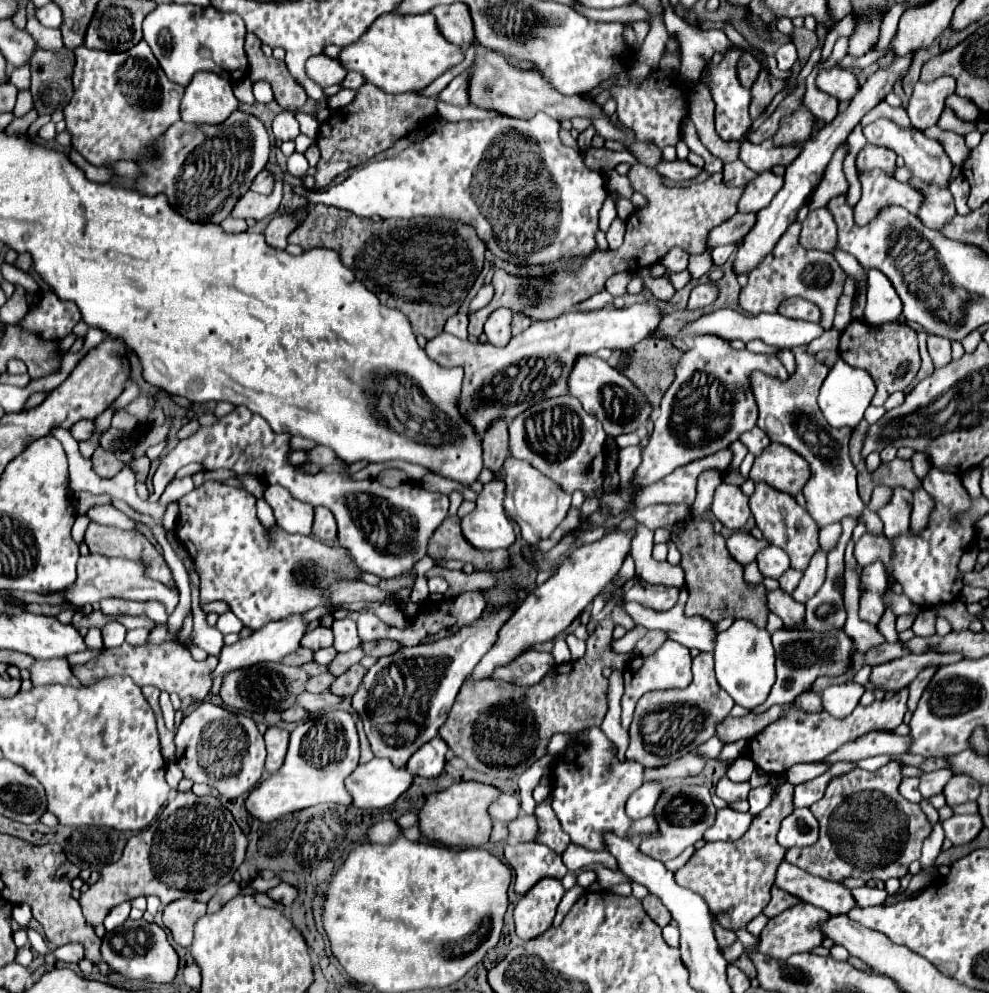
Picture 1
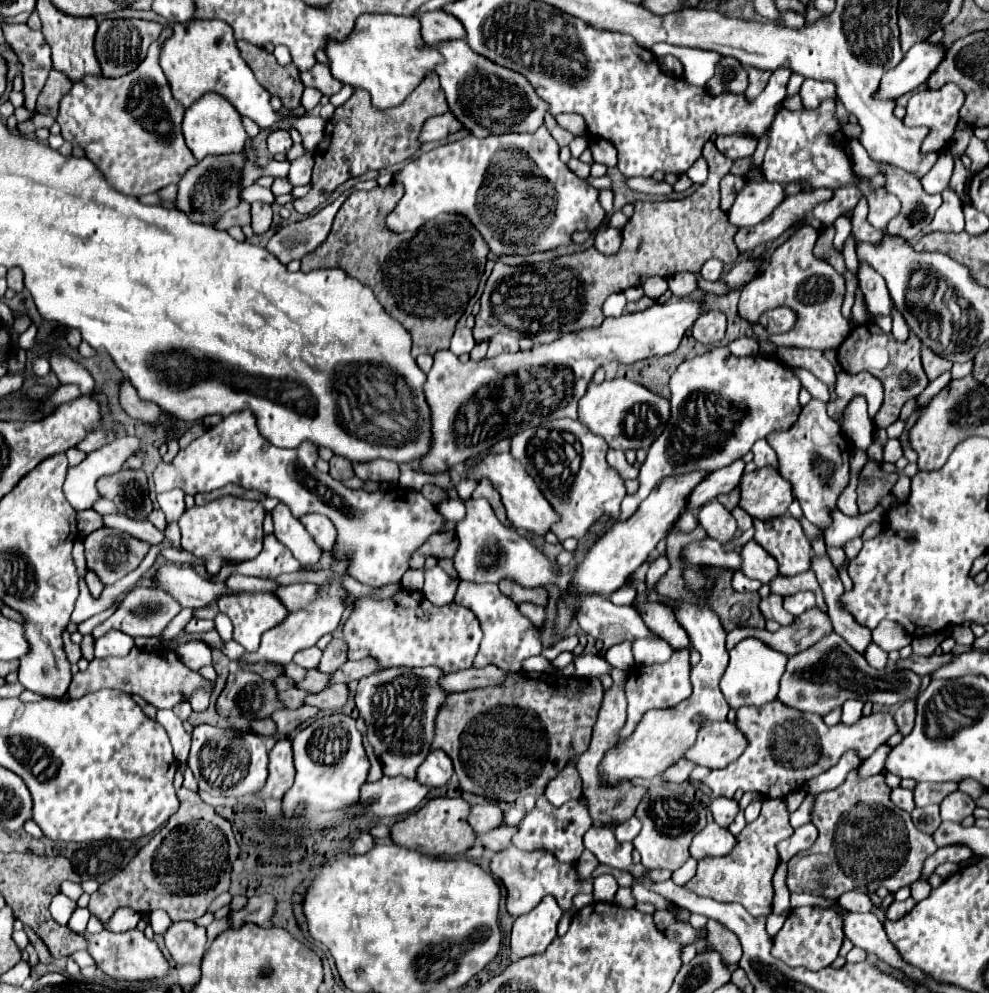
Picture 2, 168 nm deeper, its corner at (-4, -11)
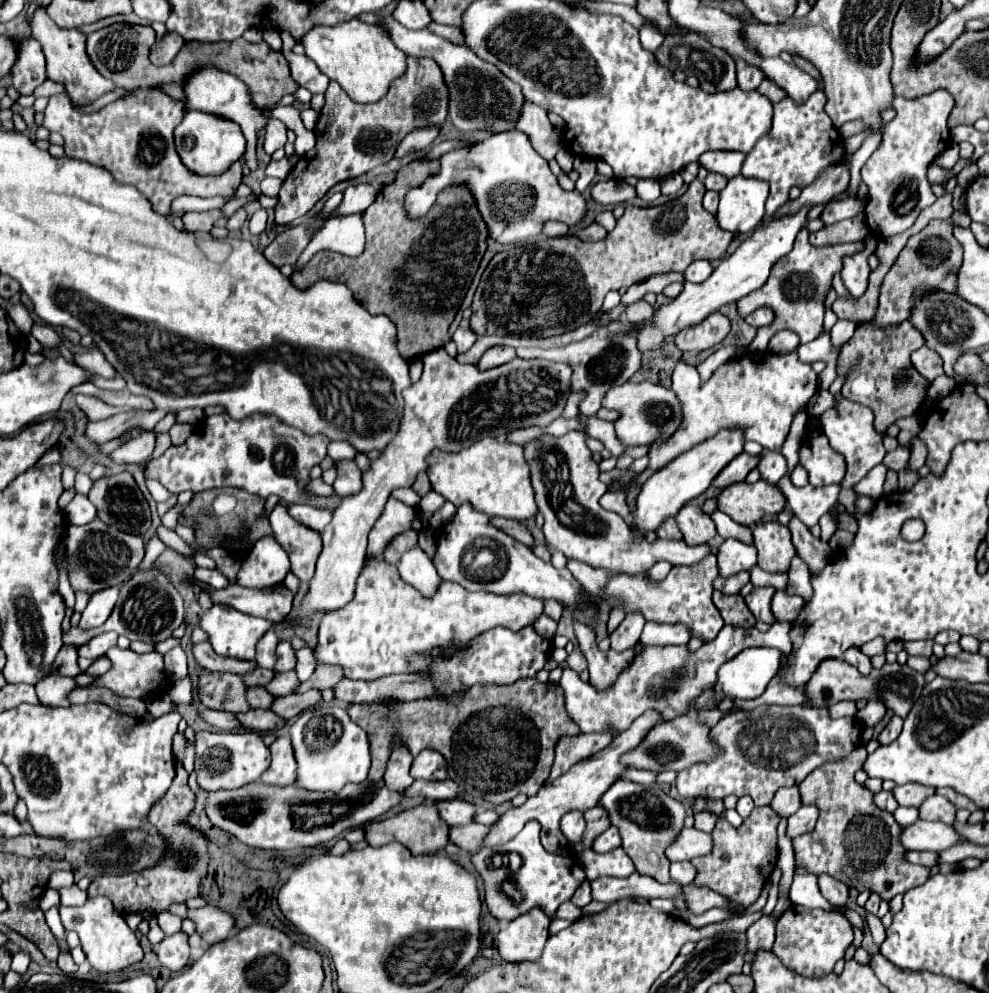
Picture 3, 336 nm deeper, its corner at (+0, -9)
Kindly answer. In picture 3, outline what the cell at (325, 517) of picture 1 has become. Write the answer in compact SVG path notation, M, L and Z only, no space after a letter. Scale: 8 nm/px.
M293 504L293 506L289 506L289 514L297 522L301 522L301 524L305 524L305 526L317 530L317 532L323 532L323 528L331 520L331 510L315 508L315 506L307 506L307 504Z

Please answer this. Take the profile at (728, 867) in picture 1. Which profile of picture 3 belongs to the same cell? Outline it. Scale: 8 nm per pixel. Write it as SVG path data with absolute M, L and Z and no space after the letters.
M771 806L763 808L753 808L747 820L739 828L733 828L725 812L717 814L717 824L715 830L711 832L713 838L713 848L709 854L693 858L691 864L697 868L697 886L707 886L719 894L723 894L727 900L735 900L743 904L745 908L751 906L759 894L761 888L765 886L767 878L771 876L775 864L777 864L777 824L779 824L779 814L773 812Z

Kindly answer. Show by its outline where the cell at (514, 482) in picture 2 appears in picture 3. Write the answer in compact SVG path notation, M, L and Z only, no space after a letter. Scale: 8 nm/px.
M485 438L473 444L471 448L465 448L461 452L431 452L427 460L427 476L431 480L431 486L435 492L439 492L445 500L453 502L455 508L459 508L463 502L469 502L473 510L485 514L485 516L503 516L513 520L527 520L537 514L537 506L533 500L533 488L529 480L529 464L525 464L523 446L513 442L499 442L495 438Z

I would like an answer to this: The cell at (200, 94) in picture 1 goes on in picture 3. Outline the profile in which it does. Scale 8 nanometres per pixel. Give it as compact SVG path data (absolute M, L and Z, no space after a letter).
M189 112L175 128L175 148L189 172L197 176L219 176L245 154L245 136L237 124L225 118L205 112Z

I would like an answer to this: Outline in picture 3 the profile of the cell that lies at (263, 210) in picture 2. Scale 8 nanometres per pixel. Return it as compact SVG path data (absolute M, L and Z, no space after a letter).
M239 208L229 220L227 220L227 230L239 230L247 222L247 214L243 208Z

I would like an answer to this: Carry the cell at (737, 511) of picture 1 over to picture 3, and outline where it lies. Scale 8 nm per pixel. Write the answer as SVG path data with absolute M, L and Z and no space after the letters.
M685 504L677 512L675 522L683 534L683 540L691 546L707 544L717 534L713 520L695 504Z

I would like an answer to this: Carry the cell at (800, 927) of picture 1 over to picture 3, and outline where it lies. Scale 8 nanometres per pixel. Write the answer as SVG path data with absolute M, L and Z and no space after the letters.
M791 906L777 922L777 938L773 944L773 954L783 960L783 964L803 976L825 976L833 972L837 960L845 956L845 950L853 942L853 926L843 914L811 910L803 906Z

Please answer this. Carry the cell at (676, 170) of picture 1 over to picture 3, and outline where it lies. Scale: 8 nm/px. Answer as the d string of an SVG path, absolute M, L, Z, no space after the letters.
M611 178L611 180L603 180L597 182L591 188L591 200L595 200L597 204L603 206L615 206L615 204L623 204L635 198L635 188L625 184L619 178Z

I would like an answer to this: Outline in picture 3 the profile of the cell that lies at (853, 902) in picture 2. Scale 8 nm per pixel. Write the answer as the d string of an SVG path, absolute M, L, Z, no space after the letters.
M821 874L821 876L819 876L819 890L821 890L821 894L823 894L831 904L845 906L847 900L849 900L847 884L843 884L843 882L839 882L839 880L833 880L829 874Z

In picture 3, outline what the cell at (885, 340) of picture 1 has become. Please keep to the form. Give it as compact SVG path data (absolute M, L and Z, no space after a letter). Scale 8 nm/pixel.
M903 322L901 326L889 328L885 332L879 328L873 328L869 324L859 324L853 338L841 348L837 372L847 374L847 382L843 384L843 390L841 390L843 398L853 400L849 380L855 380L859 374L867 374L877 380L875 394L869 400L865 398L863 404L869 404L869 408L873 410L875 430L879 434L885 434L887 428L891 424L895 424L899 418L907 418L907 416L917 414L917 410L921 408L921 404L925 400L929 382L913 368L913 364L909 360L911 352L921 348L923 344L925 344L925 338L911 322Z

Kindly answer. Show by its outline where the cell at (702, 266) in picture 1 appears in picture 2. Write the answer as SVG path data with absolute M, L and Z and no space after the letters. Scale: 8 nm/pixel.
M689 272L689 274L673 274L673 278L667 278L669 280L669 290L673 292L673 296L677 298L685 298L689 296L691 292L695 292L699 286L701 274L699 272Z

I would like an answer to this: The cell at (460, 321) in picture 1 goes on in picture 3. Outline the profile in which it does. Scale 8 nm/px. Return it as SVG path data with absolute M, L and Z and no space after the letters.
M457 328L457 332L453 334L453 342L457 344L457 352L467 352L477 340L477 334L469 328Z

